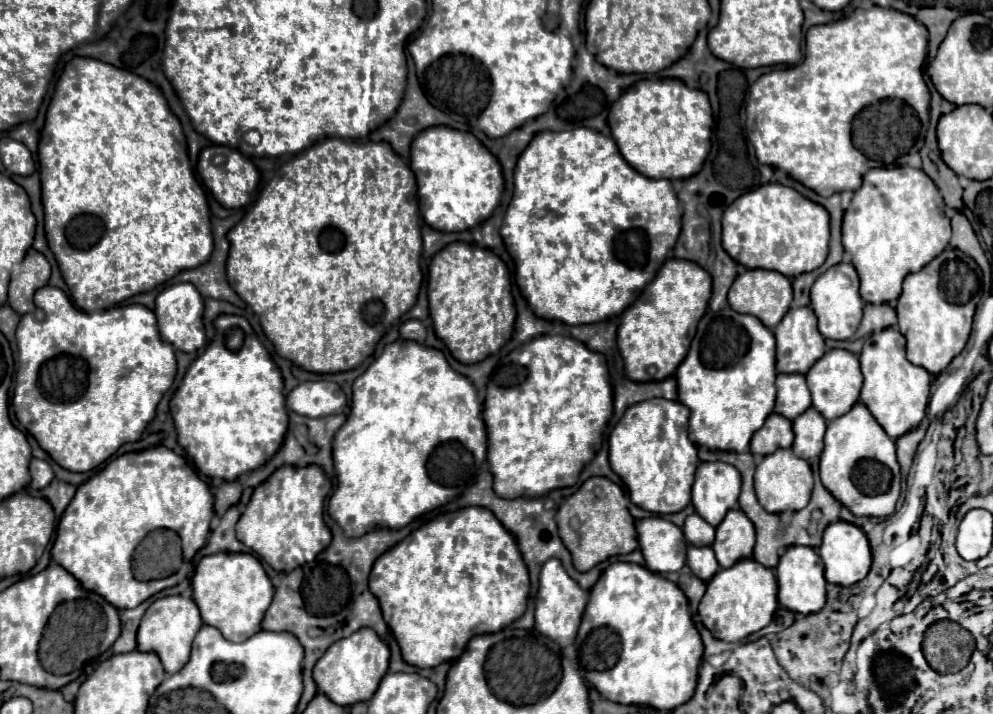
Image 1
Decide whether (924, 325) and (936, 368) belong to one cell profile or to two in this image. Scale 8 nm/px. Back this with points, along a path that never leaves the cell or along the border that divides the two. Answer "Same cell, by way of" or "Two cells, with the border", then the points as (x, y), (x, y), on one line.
Same cell, by way of (930, 340)

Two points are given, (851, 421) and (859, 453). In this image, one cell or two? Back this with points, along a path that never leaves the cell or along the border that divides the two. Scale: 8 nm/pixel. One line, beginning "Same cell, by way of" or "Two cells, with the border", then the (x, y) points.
Same cell, by way of (858, 437)

